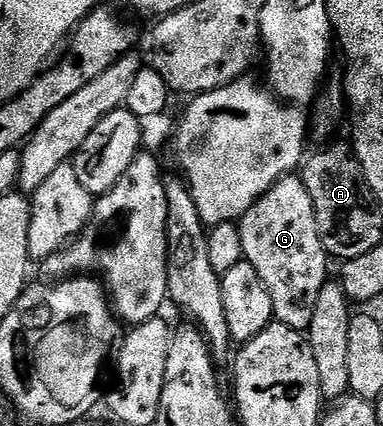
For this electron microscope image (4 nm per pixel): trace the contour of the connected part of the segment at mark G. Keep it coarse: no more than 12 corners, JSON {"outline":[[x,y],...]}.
{"outline":[[283,177],[238,222],[279,324],[330,279],[310,191]]}

